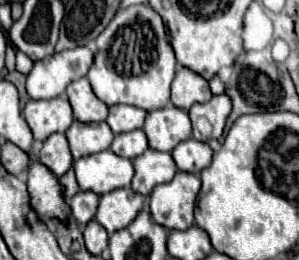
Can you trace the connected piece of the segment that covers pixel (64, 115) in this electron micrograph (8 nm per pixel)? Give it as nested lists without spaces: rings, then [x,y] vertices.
[[[65,95],[47,101],[31,99],[23,109],[23,117],[37,141],[45,141],[51,133],[65,133],[73,123],[73,111]]]

